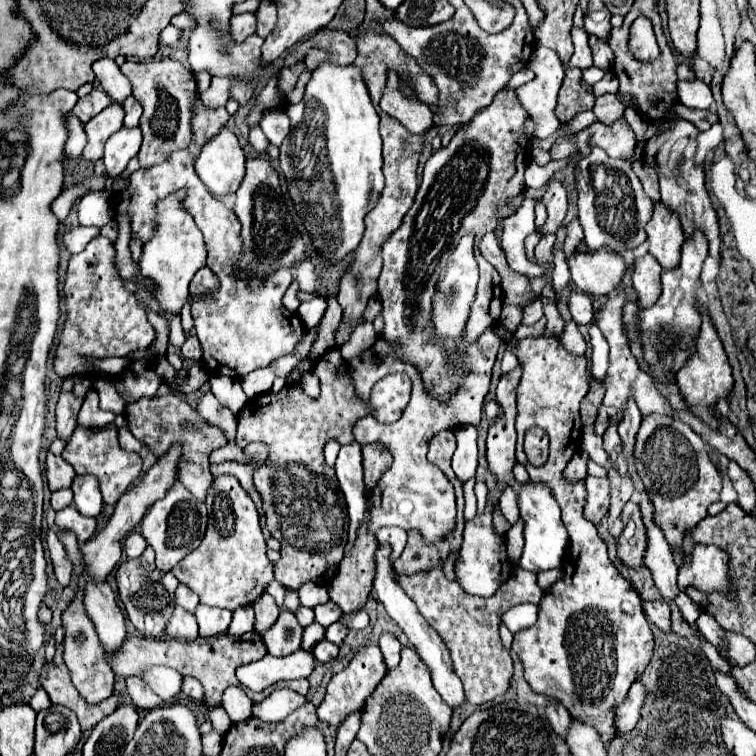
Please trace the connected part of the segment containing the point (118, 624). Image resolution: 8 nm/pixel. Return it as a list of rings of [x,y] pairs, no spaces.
[[[88,582],[84,592],[84,606],[88,616],[92,618],[100,642],[106,654],[116,654],[116,650],[124,644],[126,638],[126,620],[116,604],[116,596],[106,582]]]

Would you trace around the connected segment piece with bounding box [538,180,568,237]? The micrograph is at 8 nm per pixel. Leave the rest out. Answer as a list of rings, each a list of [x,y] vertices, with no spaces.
[[[552,180],[552,184],[548,186],[542,202],[544,202],[546,210],[548,210],[548,218],[546,218],[543,227],[538,230],[540,237],[543,236],[544,232],[554,234],[557,227],[560,227],[563,223],[566,208],[568,208],[564,186],[558,180]]]

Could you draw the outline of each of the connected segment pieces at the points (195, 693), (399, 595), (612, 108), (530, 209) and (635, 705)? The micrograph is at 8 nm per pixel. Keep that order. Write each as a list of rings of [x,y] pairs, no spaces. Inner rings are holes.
[[[184,676],[182,678],[182,696],[184,698],[190,698],[194,702],[202,702],[204,700],[202,684],[196,678],[192,678],[192,676]]]
[[[378,548],[376,550],[376,578],[374,578],[374,590],[378,594],[378,600],[384,604],[388,616],[404,630],[404,634],[408,636],[408,640],[412,642],[412,646],[416,648],[418,656],[422,662],[426,662],[434,688],[438,690],[438,694],[442,696],[442,700],[452,706],[452,708],[460,708],[466,700],[464,690],[462,690],[462,682],[460,678],[454,674],[452,670],[452,660],[450,660],[450,650],[446,648],[446,644],[442,642],[440,634],[436,634],[436,630],[432,630],[432,626],[428,626],[428,622],[424,622],[424,618],[420,616],[420,612],[416,610],[416,604],[406,596],[406,592],[394,582],[392,572],[390,572],[390,550],[388,548]]]
[[[604,94],[604,96],[596,98],[592,112],[596,114],[596,118],[600,122],[612,124],[612,122],[616,122],[616,118],[624,116],[624,104],[618,100],[616,94]]]
[[[526,200],[514,214],[510,214],[508,218],[502,218],[502,240],[500,240],[508,266],[514,272],[526,274],[528,278],[542,274],[542,268],[528,262],[524,252],[524,240],[536,232],[534,204],[536,200]]]
[[[636,680],[630,686],[630,692],[628,692],[626,700],[622,702],[622,706],[618,706],[618,710],[616,710],[616,730],[618,730],[618,734],[628,732],[638,722],[642,704],[644,704],[644,684],[640,680]]]

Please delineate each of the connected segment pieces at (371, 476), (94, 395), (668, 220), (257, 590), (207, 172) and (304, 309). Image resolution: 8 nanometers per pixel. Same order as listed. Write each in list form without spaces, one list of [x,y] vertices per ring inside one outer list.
[[[362,446],[362,464],[364,464],[364,482],[368,490],[378,482],[380,474],[390,466],[392,458],[388,452],[384,452],[382,446]]]
[[[96,390],[87,392],[81,410],[78,414],[77,425],[81,426],[105,426],[111,423],[116,417],[111,411],[104,411],[99,408],[99,395]]]
[[[662,202],[654,204],[654,214],[646,226],[650,254],[660,262],[664,270],[674,268],[680,262],[680,246],[684,242],[684,232],[680,230],[680,216]]]
[[[216,476],[206,498],[208,528],[202,544],[172,568],[174,576],[192,588],[202,604],[230,612],[252,606],[274,580],[274,564],[266,556],[260,516],[252,498],[242,490],[236,476]]]
[[[222,128],[212,138],[196,160],[196,172],[200,180],[210,188],[214,196],[234,194],[244,178],[246,156],[238,144],[234,132]]]
[[[312,298],[310,302],[302,302],[302,306],[298,308],[298,316],[306,328],[314,328],[320,322],[324,310],[326,310],[326,300]]]

